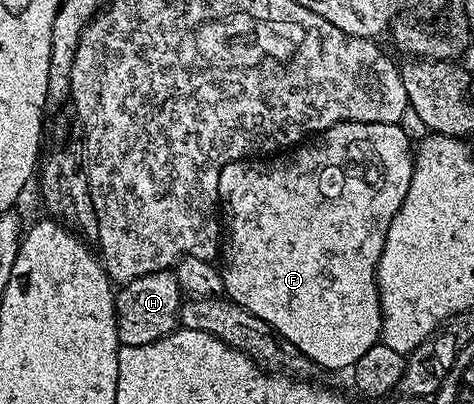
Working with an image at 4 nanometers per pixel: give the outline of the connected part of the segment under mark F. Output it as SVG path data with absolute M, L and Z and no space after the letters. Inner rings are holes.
M343 121L329 129L323 129L311 139L295 146L291 151L269 156L267 159L245 159L226 163L218 179L220 192L219 208L222 210L222 225L226 230L226 253L228 262L222 265L224 293L227 300L238 303L247 313L262 319L279 337L284 337L302 355L311 359L313 365L324 369L351 370L374 347L382 337L382 318L380 317L380 296L376 286L376 268L386 243L386 231L410 191L410 179L414 164L414 141L408 138L403 124L397 123L358 123Z

